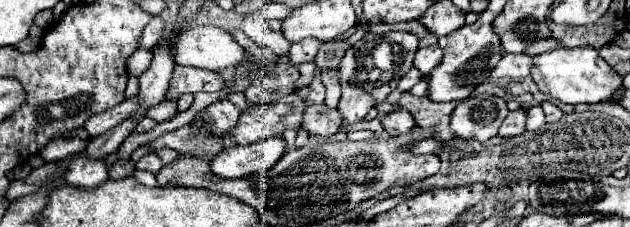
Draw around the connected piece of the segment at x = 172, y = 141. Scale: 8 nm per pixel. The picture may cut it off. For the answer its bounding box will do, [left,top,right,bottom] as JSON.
[146,126,224,160]

